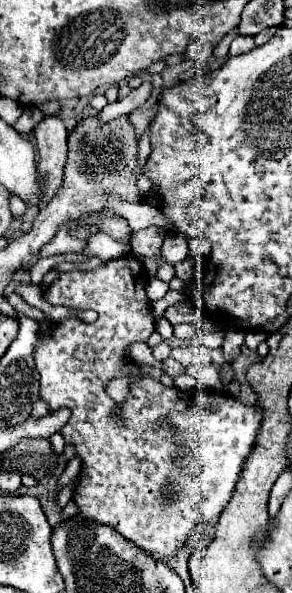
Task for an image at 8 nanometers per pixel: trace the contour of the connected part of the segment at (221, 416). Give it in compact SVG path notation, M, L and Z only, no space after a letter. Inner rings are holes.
M133 256L103 262L103 266L91 272L63 272L61 278L49 286L45 298L51 304L63 304L75 310L91 308L99 312L99 318L91 324L81 320L59 322L57 328L49 330L37 344L35 362L41 374L41 398L49 404L49 410L57 410L61 406L71 410L71 418L61 428L61 434L67 444L75 444L75 452L83 458L81 480L73 494L79 512L99 524L117 528L127 540L135 542L155 560L169 562L177 548L181 548L187 536L195 530L203 502L211 500L213 524L227 506L243 462L253 448L253 440L261 424L261 410L255 406L243 406L233 396L219 396L207 388L197 390L197 394L167 388L159 380L147 376L135 380L125 402L117 404L107 396L105 384L109 380L127 372L137 372L139 368L129 364L133 360L125 348L131 342L147 342L155 332L155 320L149 314L149 298L145 294L147 278L149 274L145 266ZM115 408L123 420L121 424L113 422Z

